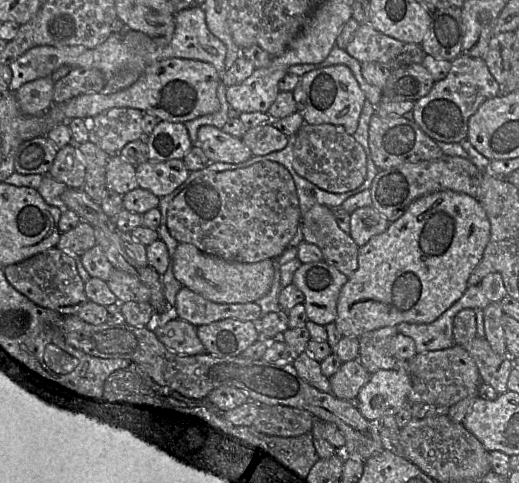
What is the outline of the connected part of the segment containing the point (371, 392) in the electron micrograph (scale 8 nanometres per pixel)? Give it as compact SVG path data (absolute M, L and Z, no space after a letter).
M407 368L378 370L361 388L355 404L361 414L376 423L385 416L395 416L408 402L412 383Z

